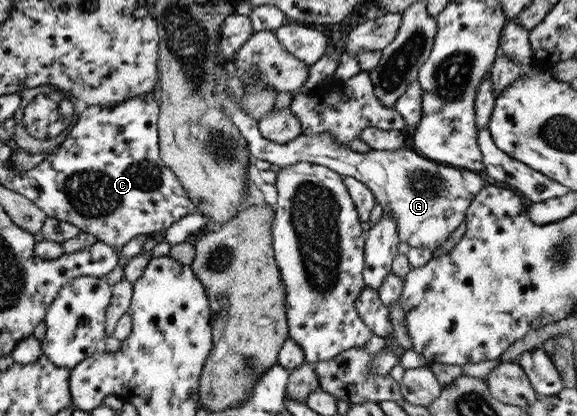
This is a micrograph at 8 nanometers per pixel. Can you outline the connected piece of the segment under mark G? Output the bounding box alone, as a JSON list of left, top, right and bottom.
[213,69,486,252]

